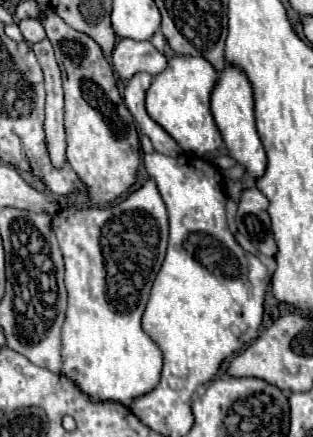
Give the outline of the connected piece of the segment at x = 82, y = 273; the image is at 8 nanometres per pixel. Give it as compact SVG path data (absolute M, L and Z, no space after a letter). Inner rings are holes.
M148 180L140 190L136 190L126 200L122 200L122 202L118 202L114 206L108 206L108 208L90 206L90 208L82 208L82 210L72 210L72 208L60 210L54 216L54 234L58 238L58 244L60 244L60 250L62 250L62 256L64 256L64 264L66 264L66 290L68 290L68 310L66 310L66 320L64 320L64 328L62 328L62 374L66 378L74 380L74 384L78 384L78 388L82 392L86 392L86 396L90 396L90 400L94 400L94 402L114 400L114 402L126 404L126 408L130 408L136 398L152 392L158 386L160 372L162 372L162 352L156 346L156 342L148 334L144 334L144 330L140 326L140 318L142 318L142 312L146 308L152 282L154 282L154 278L156 278L156 274L158 274L158 270L160 270L160 266L164 262L164 256L166 256L166 246L168 246L168 212L166 212L166 206L164 206L164 202L162 202L162 198L158 194L158 188L156 188L154 180ZM108 316L114 316L114 320L112 320L114 326L110 326ZM98 346L108 346L108 356L106 354L102 356Z

